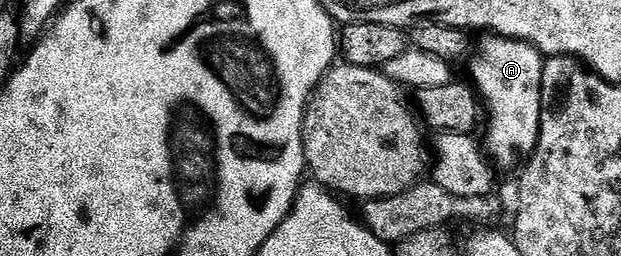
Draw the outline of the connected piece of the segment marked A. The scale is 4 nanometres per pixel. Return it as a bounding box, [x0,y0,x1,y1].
[467,34,546,169]

